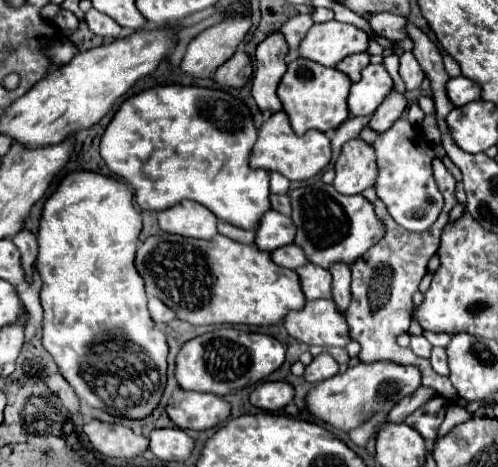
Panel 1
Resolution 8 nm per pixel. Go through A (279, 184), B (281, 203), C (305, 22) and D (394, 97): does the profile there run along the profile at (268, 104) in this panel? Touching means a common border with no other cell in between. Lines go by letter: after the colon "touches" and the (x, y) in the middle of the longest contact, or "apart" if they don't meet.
A: apart
B: apart
C: touches (285, 41)
D: apart

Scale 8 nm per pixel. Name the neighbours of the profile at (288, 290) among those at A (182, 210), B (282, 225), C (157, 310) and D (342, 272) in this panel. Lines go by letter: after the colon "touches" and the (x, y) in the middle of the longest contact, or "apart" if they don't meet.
A: touches (187, 237)
B: touches (262, 249)
C: touches (164, 304)
D: apart

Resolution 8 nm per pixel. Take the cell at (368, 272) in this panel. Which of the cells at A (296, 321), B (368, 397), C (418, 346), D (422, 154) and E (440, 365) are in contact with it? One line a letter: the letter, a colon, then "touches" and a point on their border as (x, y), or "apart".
A: touches (347, 325)
B: touches (399, 363)
C: touches (416, 354)
D: touches (439, 212)
E: touches (434, 369)

